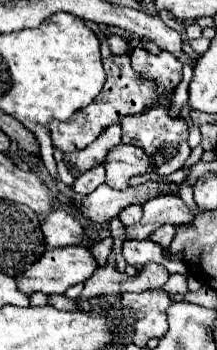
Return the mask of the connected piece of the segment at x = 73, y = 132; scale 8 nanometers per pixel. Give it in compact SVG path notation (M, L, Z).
M110 55L108 59L102 61L104 63L104 71L106 71L106 83L102 87L102 91L98 93L98 97L82 107L82 111L74 113L68 121L50 121L50 137L52 137L52 145L64 153L74 153L74 151L82 151L84 147L88 147L106 127L120 123L122 117L126 115L136 115L140 111L144 111L146 107L150 107L150 103L156 97L154 85L150 81L144 81L132 67L130 67L130 57L122 55L122 57L114 57Z

